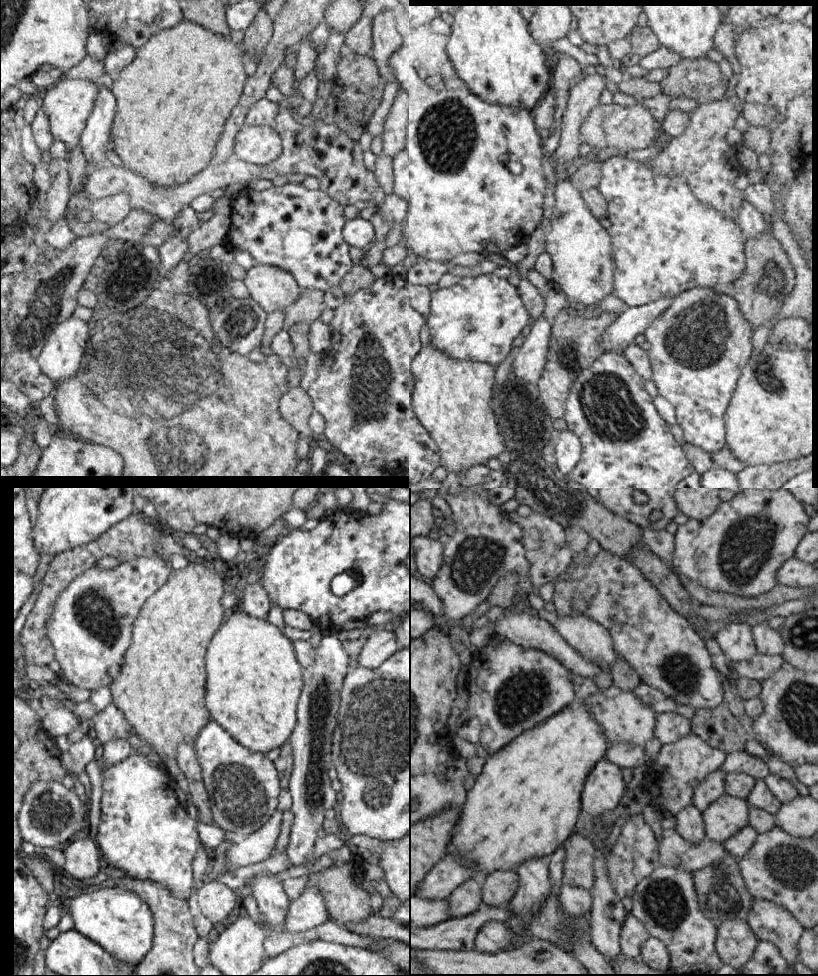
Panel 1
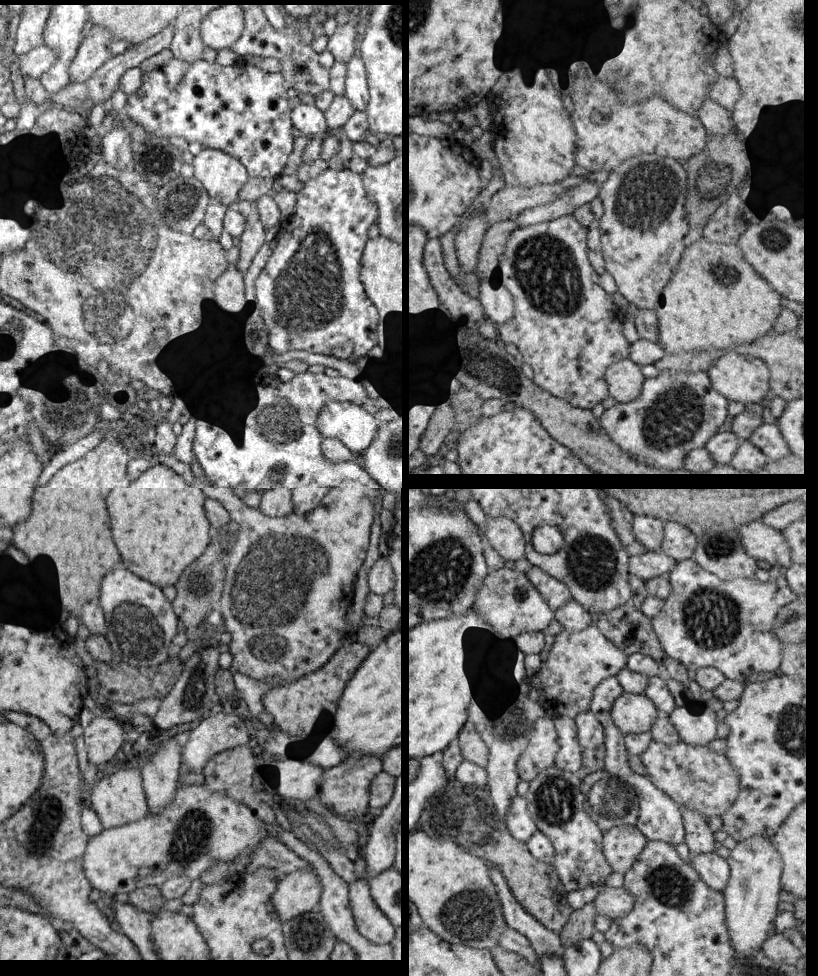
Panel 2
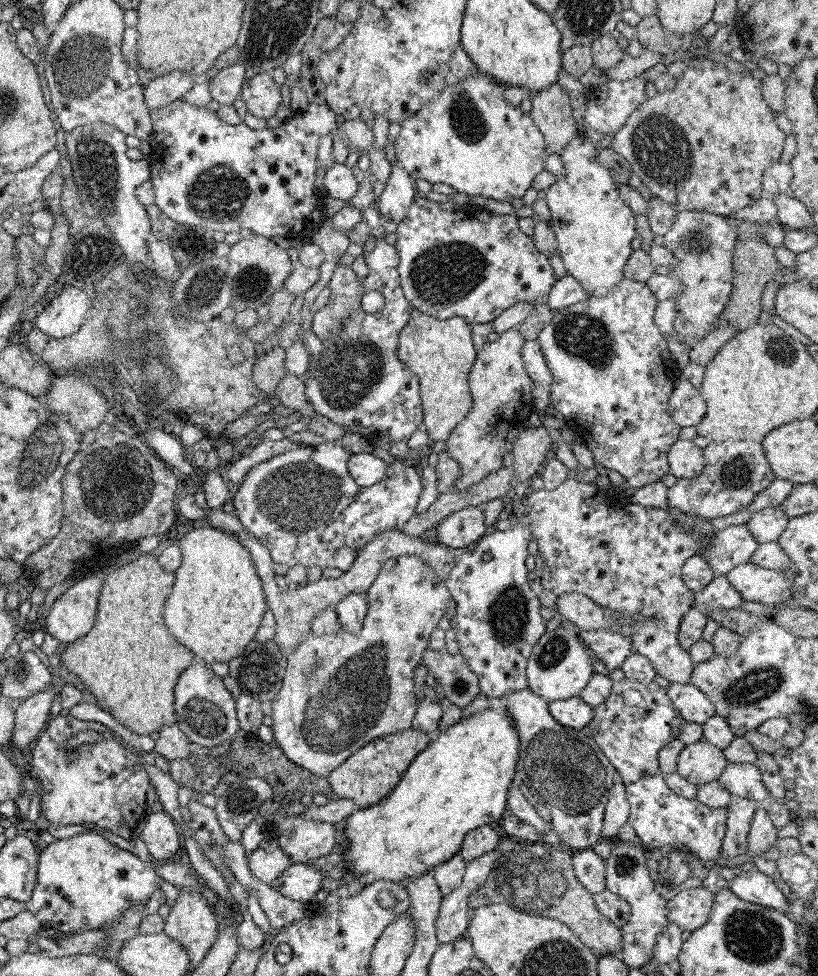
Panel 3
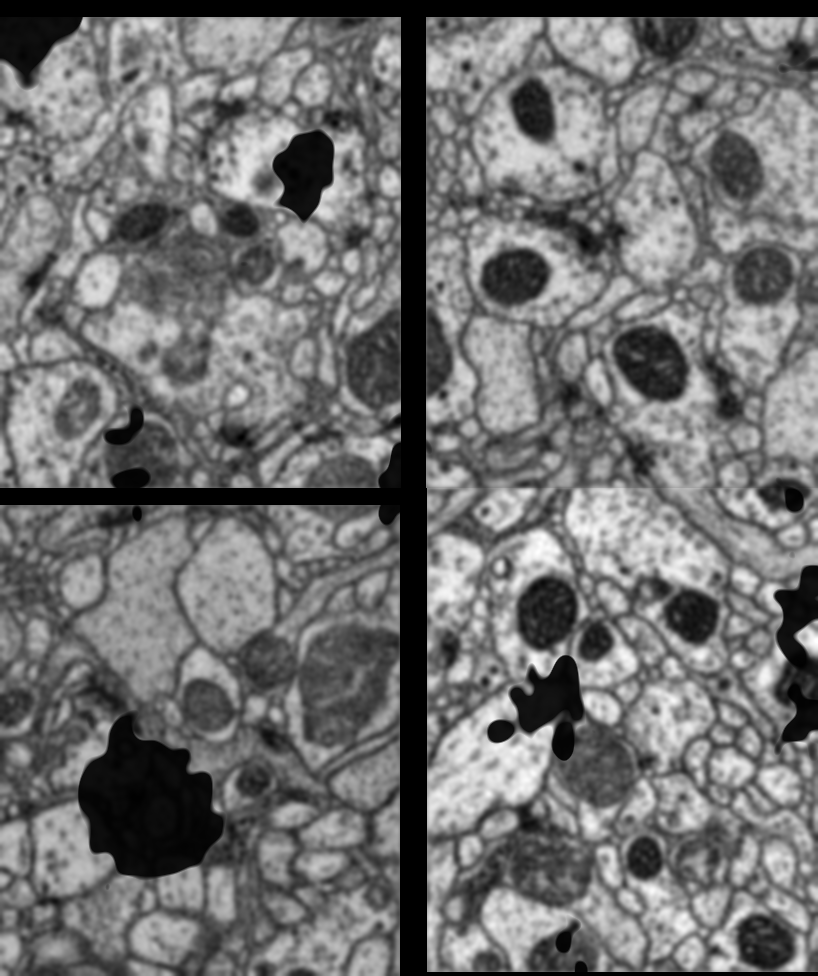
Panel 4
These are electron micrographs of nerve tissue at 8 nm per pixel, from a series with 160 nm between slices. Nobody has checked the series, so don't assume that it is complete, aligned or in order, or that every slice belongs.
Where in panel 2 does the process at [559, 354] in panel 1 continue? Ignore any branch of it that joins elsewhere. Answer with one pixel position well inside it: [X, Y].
[493, 249]

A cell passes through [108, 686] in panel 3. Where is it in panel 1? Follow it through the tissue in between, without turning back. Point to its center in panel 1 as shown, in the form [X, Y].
[162, 690]

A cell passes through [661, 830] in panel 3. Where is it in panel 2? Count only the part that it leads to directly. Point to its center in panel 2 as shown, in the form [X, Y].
[590, 733]

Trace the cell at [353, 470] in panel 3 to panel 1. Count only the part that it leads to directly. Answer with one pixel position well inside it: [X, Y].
[429, 553]

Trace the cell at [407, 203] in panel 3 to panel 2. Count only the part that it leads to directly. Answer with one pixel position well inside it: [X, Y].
[357, 91]

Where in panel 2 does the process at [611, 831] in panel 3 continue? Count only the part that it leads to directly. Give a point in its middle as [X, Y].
[541, 752]

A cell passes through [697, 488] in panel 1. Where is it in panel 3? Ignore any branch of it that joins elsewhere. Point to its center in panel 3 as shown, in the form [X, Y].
[686, 460]

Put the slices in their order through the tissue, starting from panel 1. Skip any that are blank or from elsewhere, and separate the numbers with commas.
1, 2, 4, 3

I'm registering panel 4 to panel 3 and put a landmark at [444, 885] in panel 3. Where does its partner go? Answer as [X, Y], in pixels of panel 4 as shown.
[463, 866]

